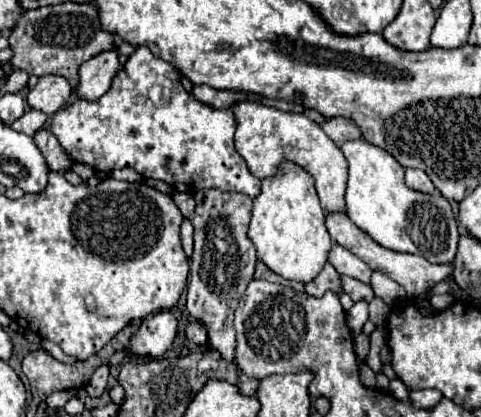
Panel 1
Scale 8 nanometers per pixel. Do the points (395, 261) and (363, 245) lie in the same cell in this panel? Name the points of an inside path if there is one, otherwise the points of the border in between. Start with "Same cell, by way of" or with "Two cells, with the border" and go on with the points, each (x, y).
Same cell, by way of (377, 257)

